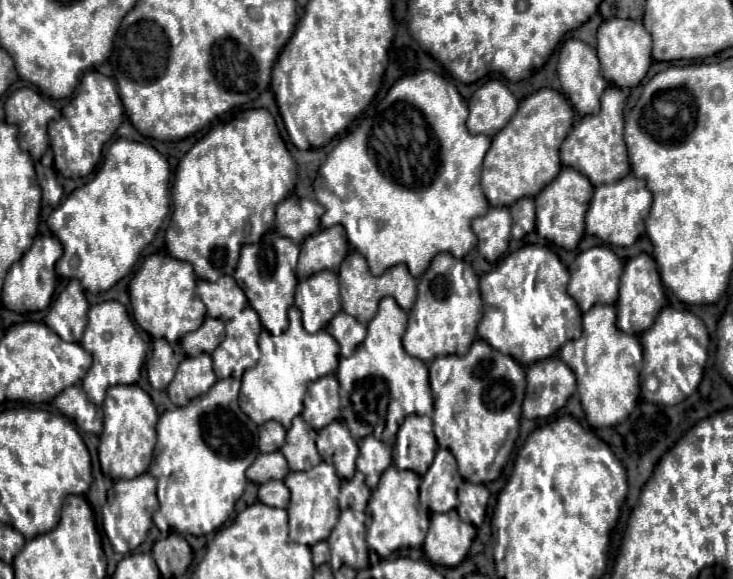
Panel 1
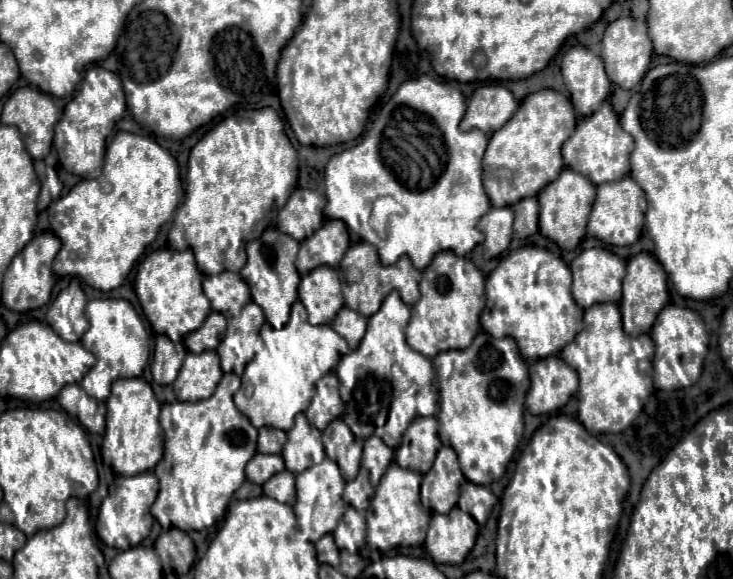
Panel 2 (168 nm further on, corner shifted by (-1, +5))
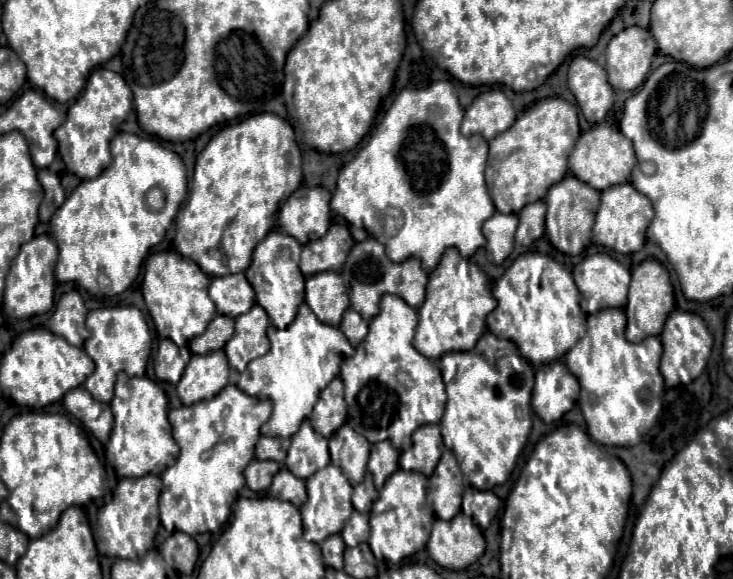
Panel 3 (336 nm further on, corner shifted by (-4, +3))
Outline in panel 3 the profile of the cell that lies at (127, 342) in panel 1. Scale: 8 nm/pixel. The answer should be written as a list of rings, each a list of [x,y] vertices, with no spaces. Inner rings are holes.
[[[110,307],[110,309],[96,309],[90,311],[86,317],[86,327],[90,331],[90,337],[84,343],[84,351],[90,355],[90,359],[100,359],[112,375],[118,375],[120,371],[142,377],[146,373],[146,363],[150,359],[152,339],[148,325],[144,321],[144,315],[136,307]]]

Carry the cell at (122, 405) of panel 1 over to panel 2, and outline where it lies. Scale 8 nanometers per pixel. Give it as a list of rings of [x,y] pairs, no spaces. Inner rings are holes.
[[[117,379],[106,400],[106,428],[101,455],[103,463],[119,475],[151,471],[163,453],[163,429],[159,425],[159,401],[143,379]]]

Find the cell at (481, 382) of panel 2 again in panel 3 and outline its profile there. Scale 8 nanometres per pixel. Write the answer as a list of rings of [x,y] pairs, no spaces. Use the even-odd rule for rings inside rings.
[[[484,333],[472,351],[464,353],[446,353],[440,359],[440,369],[448,393],[448,403],[444,417],[440,421],[440,431],[444,437],[444,445],[456,455],[458,465],[464,473],[464,481],[476,489],[492,489],[494,485],[502,485],[516,467],[516,459],[528,441],[528,433],[532,427],[532,383],[534,369],[520,355],[518,347],[512,341],[500,339],[492,333]]]

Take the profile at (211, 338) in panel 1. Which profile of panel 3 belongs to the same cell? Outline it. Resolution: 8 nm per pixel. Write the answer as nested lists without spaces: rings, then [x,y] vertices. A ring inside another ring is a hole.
[[[218,315],[210,321],[206,331],[190,341],[190,351],[198,355],[206,355],[222,349],[234,333],[234,319],[226,315]]]

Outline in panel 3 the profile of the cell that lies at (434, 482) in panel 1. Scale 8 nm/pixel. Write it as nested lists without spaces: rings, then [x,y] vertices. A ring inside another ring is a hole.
[[[444,451],[436,471],[428,478],[427,500],[438,519],[452,519],[462,503],[462,471],[452,451]]]

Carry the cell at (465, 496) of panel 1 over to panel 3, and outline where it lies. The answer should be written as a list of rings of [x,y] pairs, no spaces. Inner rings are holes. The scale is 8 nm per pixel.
[[[468,487],[465,489],[458,513],[470,515],[476,525],[486,529],[496,515],[498,507],[500,507],[500,499],[492,491],[481,491]]]

